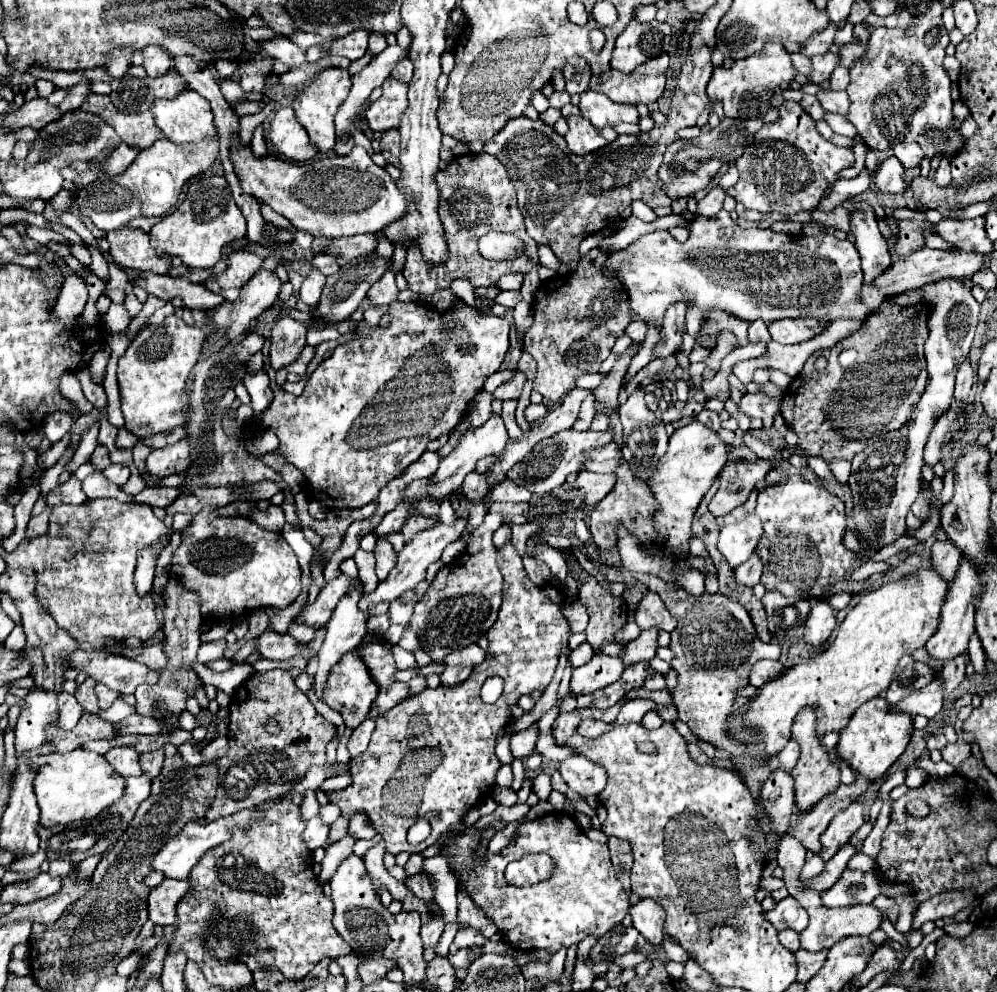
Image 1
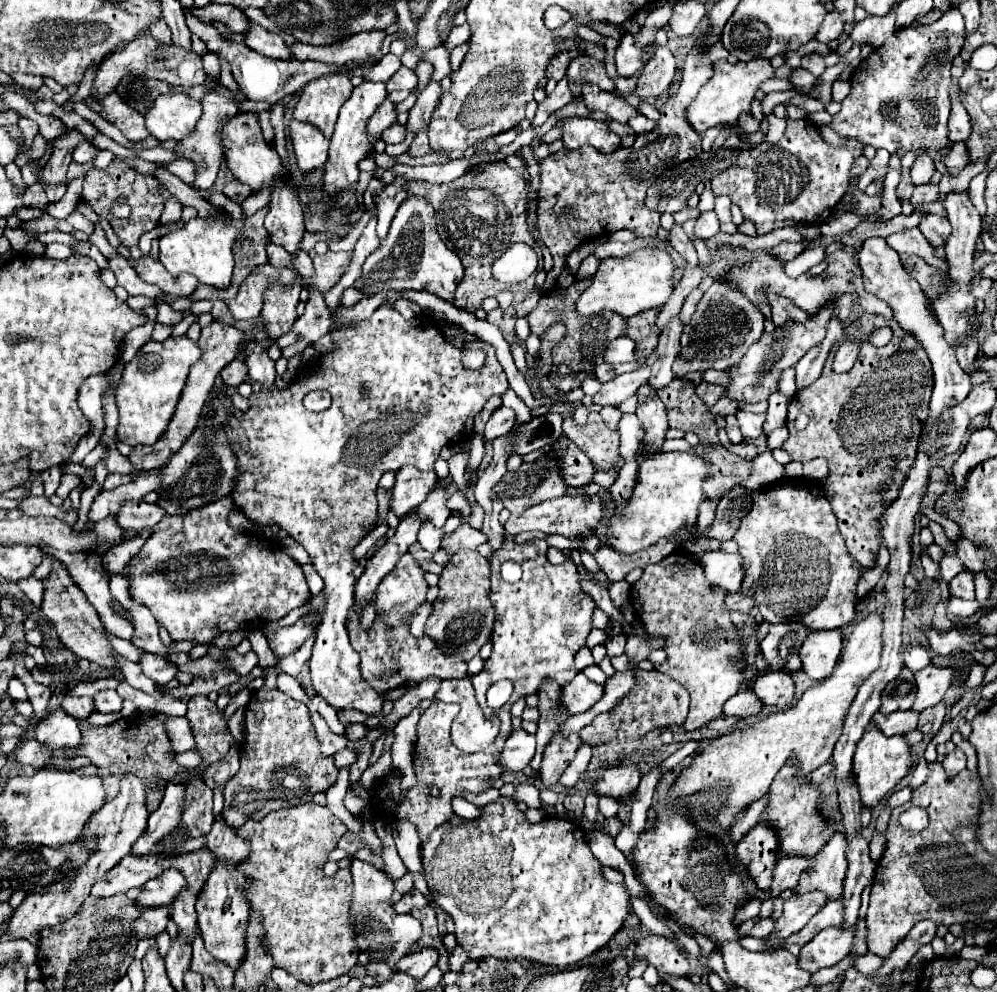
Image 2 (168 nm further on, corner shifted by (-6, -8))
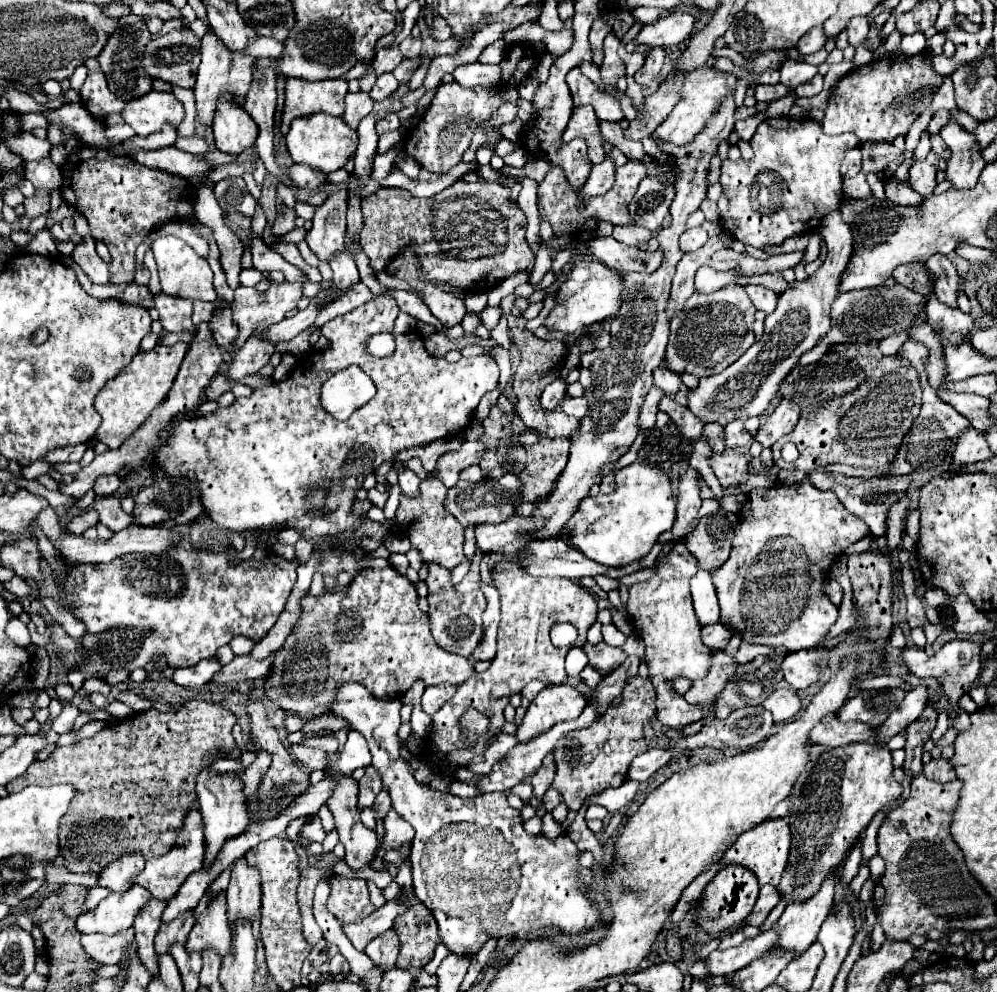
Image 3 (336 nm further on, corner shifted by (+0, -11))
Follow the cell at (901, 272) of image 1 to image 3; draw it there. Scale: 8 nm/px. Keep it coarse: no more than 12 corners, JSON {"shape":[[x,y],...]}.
{"shape":[[793,401],[779,407],[761,423],[755,441],[771,447],[791,433],[799,421]]}

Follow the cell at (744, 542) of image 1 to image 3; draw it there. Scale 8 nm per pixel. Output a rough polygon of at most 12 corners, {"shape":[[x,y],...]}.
{"shape":[[697,571],[691,579],[693,607],[699,625],[717,623],[711,575]]}

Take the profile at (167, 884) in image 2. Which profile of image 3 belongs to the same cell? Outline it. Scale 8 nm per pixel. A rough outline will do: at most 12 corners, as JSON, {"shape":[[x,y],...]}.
{"shape":[[111,893],[81,913],[81,933],[115,935],[133,925],[151,893]]}

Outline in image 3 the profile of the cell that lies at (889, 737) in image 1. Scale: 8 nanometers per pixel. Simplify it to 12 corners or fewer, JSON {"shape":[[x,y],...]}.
{"shape":[[887,745],[829,749],[789,809],[803,903],[903,793]]}

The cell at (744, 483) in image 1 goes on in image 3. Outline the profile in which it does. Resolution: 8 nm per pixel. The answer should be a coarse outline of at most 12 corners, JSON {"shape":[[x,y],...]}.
{"shape":[[723,509],[699,519],[685,539],[699,569],[727,561],[737,521]]}

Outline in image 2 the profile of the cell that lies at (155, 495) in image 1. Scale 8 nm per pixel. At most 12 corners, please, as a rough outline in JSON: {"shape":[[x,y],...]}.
{"shape":[[143,500],[123,504],[123,528],[153,528],[167,512]]}

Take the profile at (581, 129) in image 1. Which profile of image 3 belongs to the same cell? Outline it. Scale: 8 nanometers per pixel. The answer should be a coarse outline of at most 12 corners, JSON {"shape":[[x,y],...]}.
{"shape":[[589,105],[573,109],[563,133],[587,141],[591,163],[603,161],[599,119]]}

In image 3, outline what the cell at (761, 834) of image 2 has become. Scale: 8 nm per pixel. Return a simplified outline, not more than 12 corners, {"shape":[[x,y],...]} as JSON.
{"shape":[[743,867],[721,869],[693,921],[711,935],[739,927],[759,895]]}

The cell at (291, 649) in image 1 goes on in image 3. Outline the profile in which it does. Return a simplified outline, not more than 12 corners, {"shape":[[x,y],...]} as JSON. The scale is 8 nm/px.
{"shape":[[215,659],[175,671],[171,681],[181,687],[201,687],[221,669]]}

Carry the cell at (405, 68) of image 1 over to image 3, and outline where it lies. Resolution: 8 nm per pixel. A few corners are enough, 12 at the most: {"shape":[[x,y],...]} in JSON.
{"shape":[[383,73],[369,91],[373,101],[395,93],[399,83],[393,73]]}

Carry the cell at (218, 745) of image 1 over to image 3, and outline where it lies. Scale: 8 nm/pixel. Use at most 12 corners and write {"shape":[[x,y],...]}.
{"shape":[[123,855],[107,867],[97,885],[129,891],[143,871],[141,855]]}

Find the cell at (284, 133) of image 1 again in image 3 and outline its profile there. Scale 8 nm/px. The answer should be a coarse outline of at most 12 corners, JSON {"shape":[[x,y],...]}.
{"shape":[[323,113],[295,119],[291,159],[325,173],[357,151],[357,131]]}

